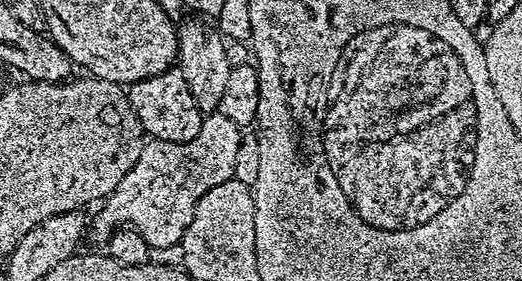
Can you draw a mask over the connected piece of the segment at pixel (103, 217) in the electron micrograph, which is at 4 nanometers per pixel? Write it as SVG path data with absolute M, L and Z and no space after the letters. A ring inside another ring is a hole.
M209 112L202 117L199 136L195 136L195 140L168 142L154 138L146 141L145 147L139 152L139 160L135 160L135 168L131 168L131 172L127 172L127 176L119 180L109 197L100 203L98 228L105 230L104 232L112 232L122 226L132 226L154 250L180 246L186 225L191 216L195 216L199 200L203 200L203 196L207 196L207 192L211 192L215 184L223 184L234 177L242 133L242 127L237 126L235 120L231 120L226 114Z

